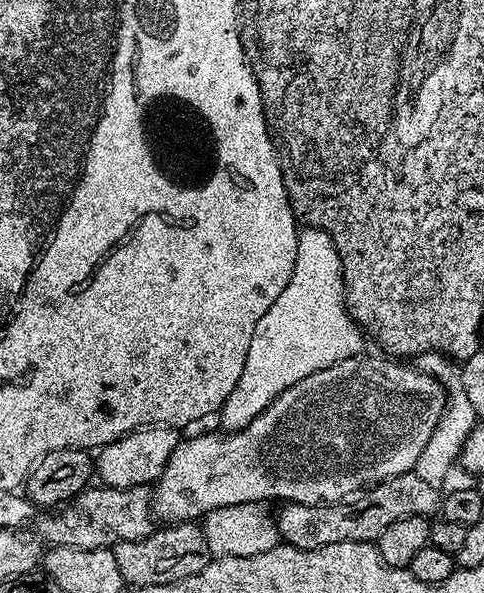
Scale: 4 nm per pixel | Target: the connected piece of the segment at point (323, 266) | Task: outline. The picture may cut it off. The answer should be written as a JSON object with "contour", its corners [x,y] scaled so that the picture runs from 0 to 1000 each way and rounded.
{"contour":[[[649,381],[616,386],[601,472],[593,472],[593,486],[576,492],[568,513],[543,526],[543,540],[527,546],[502,634],[494,634],[486,661],[457,683],[455,723],[465,728],[500,725],[587,658],[618,648],[618,641],[634,641],[634,634],[684,614],[700,614],[700,607],[740,602],[752,592],[746,589],[754,577],[756,565],[713,516],[709,445],[692,405]]]}

